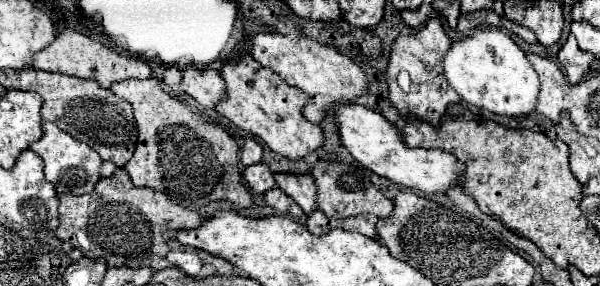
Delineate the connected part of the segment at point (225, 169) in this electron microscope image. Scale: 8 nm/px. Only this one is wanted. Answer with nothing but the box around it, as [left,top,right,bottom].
[111,77,253,207]

